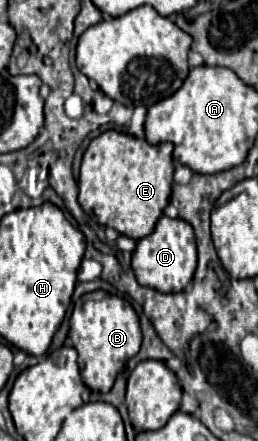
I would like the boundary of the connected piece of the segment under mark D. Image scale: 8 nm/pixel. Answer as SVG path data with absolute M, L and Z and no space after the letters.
M161 216L153 234L137 242L133 252L133 272L141 286L155 288L159 292L181 292L193 280L197 268L197 246L191 224L181 218Z

